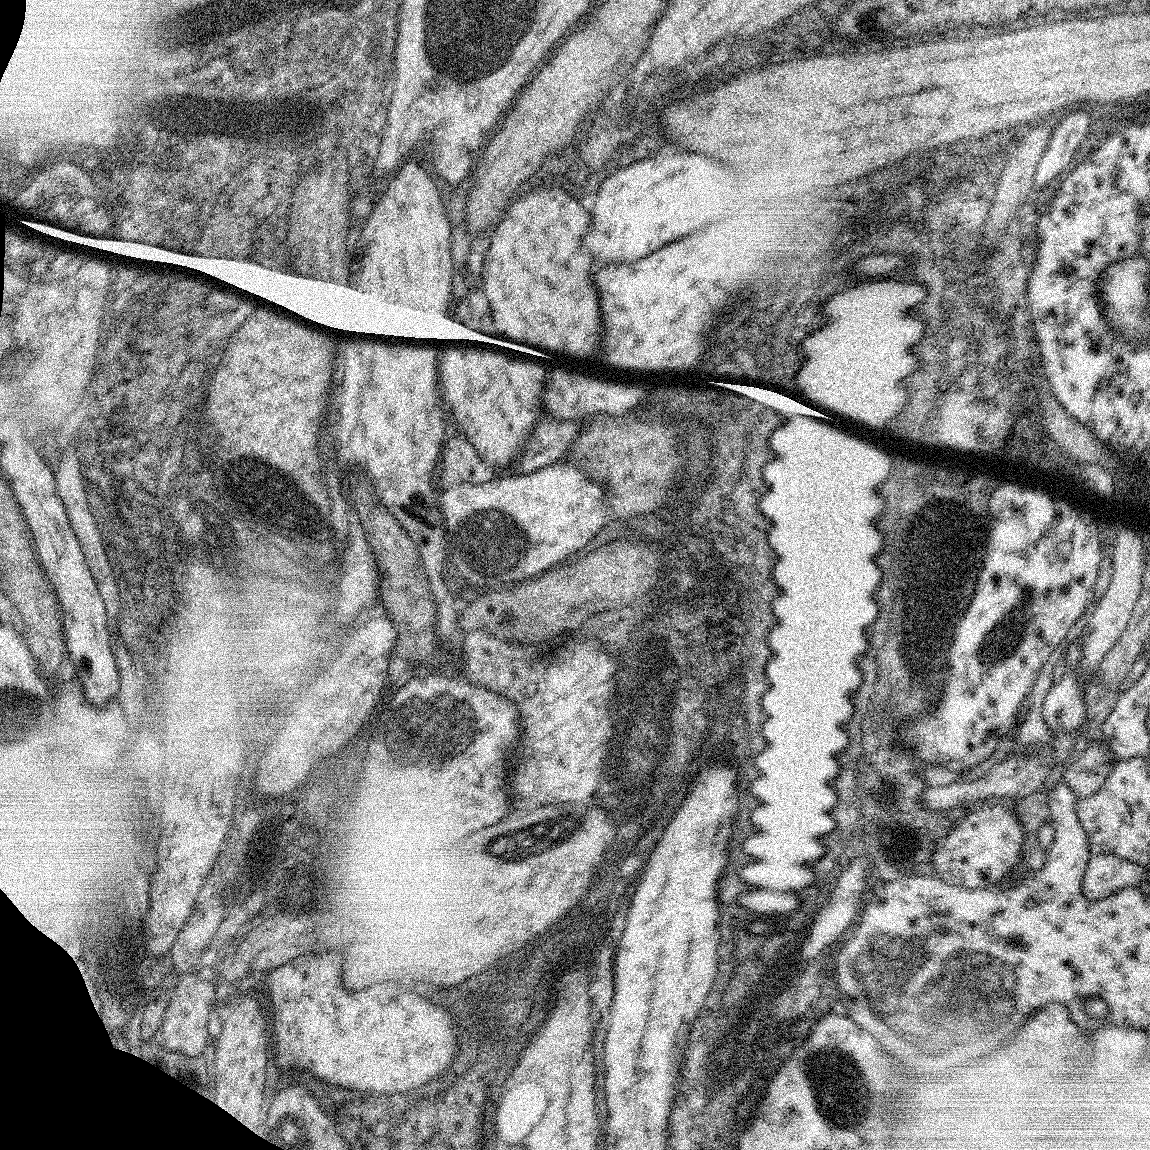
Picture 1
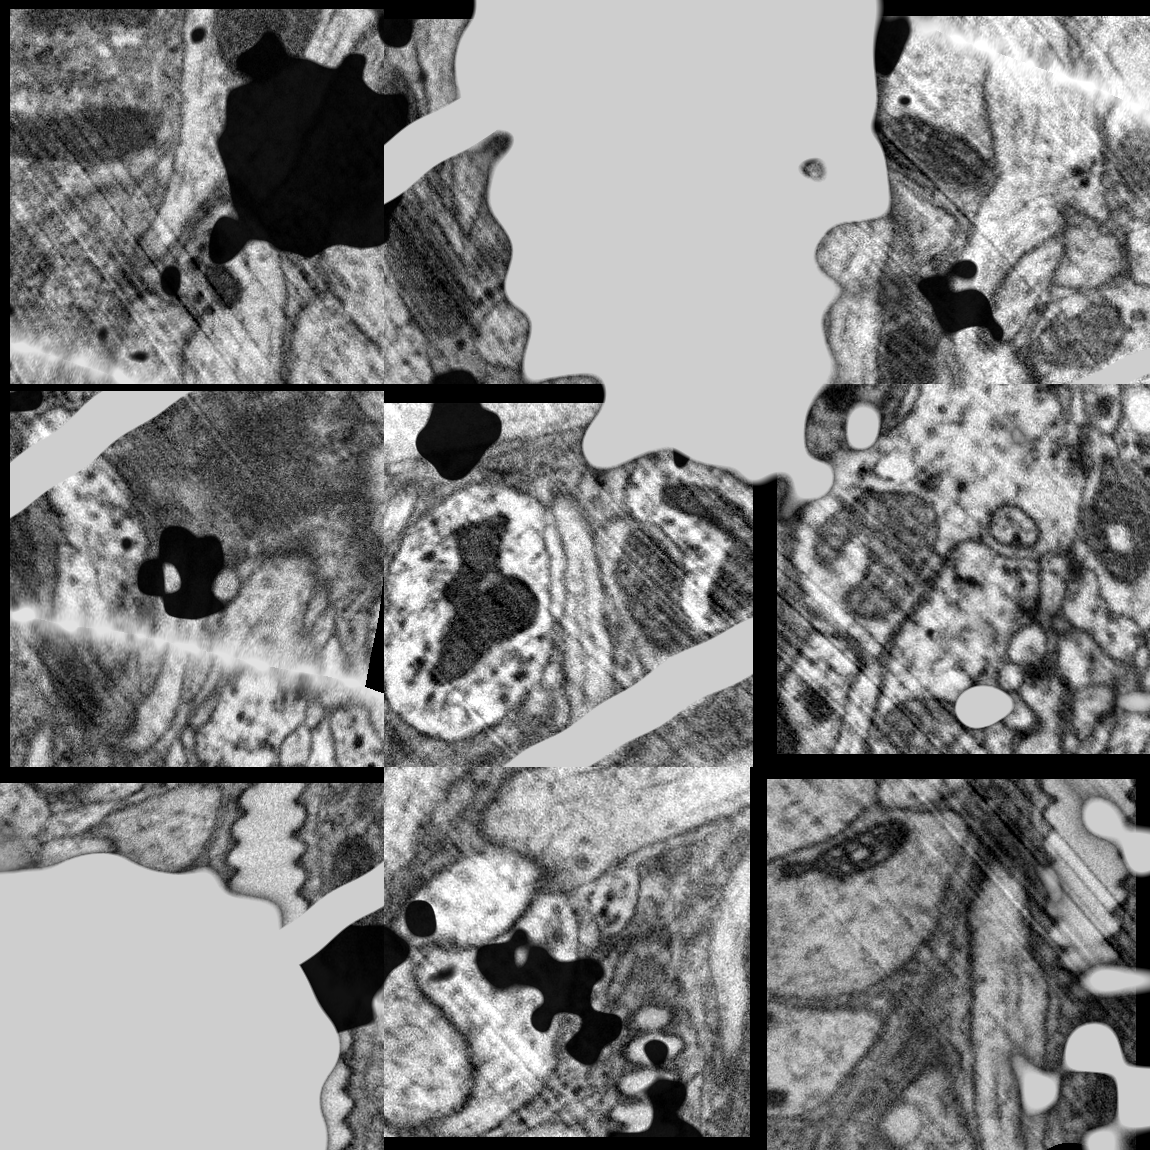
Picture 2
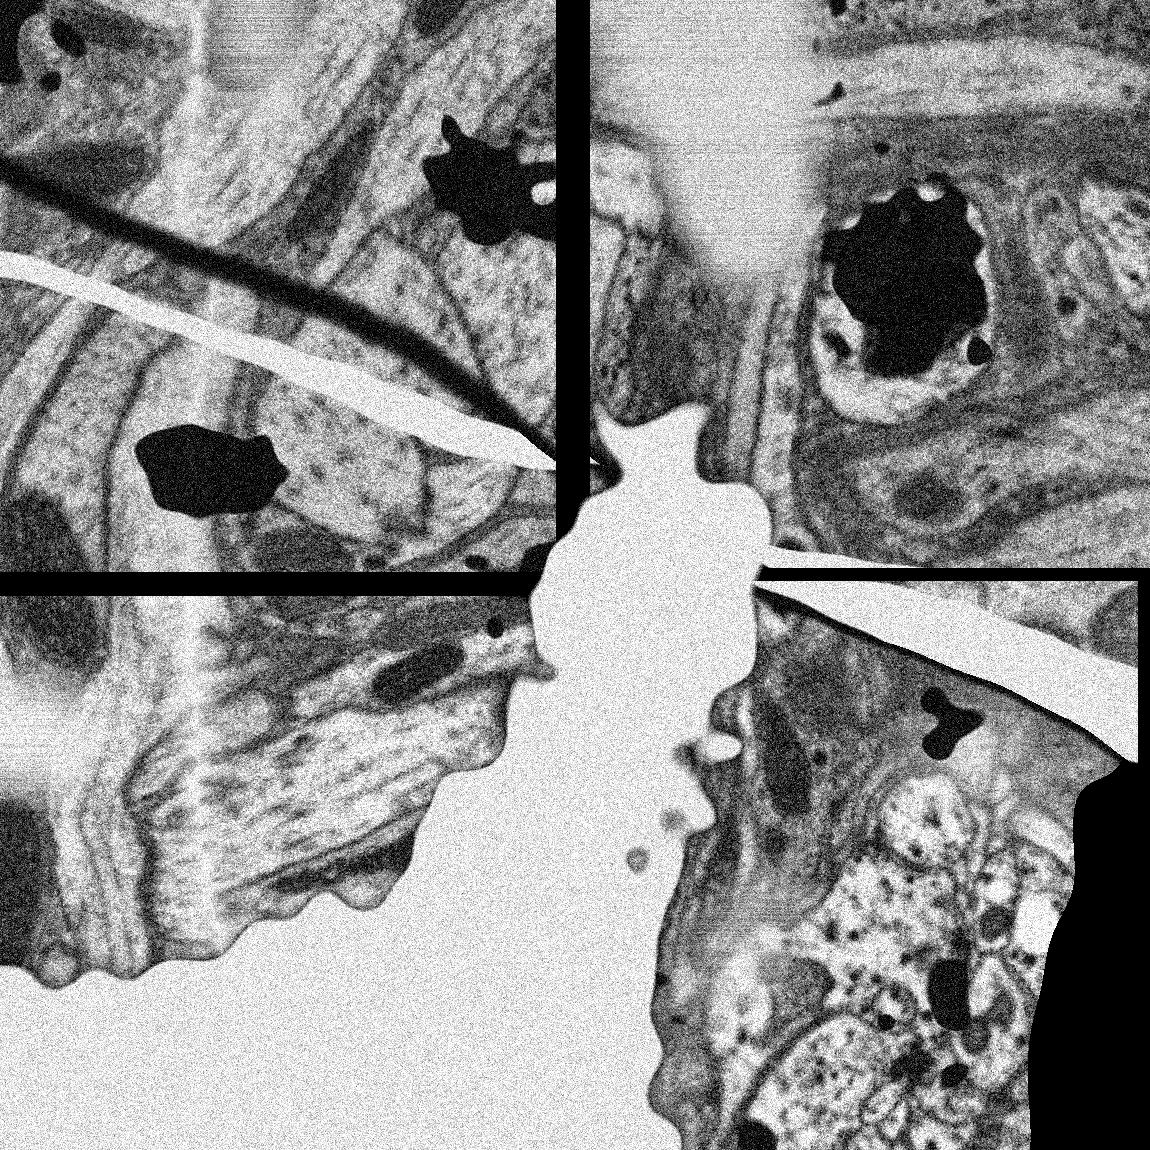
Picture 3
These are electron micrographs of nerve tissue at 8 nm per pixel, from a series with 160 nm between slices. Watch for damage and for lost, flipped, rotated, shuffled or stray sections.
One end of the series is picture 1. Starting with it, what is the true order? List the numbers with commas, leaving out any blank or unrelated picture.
1, 2, 3

